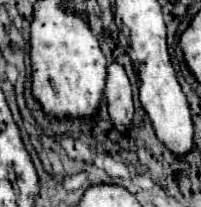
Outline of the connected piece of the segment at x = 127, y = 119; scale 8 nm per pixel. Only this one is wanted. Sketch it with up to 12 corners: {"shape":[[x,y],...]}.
{"shape":[[111,61],[105,77],[109,115],[119,131],[133,125],[131,83]]}

